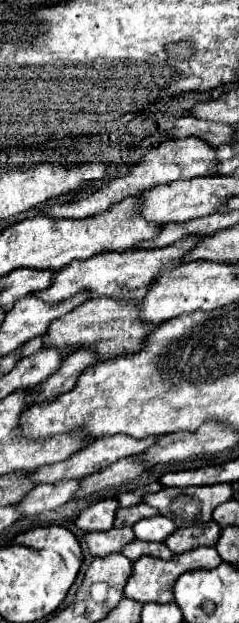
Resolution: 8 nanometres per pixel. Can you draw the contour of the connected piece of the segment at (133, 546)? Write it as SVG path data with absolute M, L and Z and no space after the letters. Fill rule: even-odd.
M133 540L129 542L123 550L121 550L131 562L135 562L141 556L155 556L155 558L163 558L163 560L171 560L173 552L165 546L165 544L157 544L157 542L145 542L145 540Z

